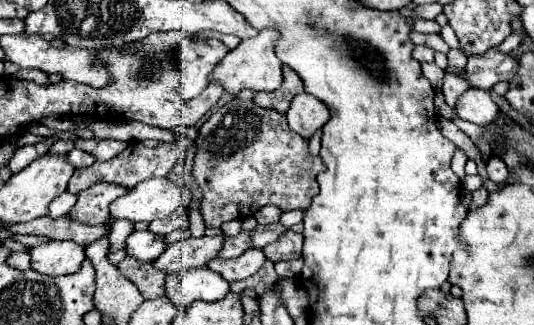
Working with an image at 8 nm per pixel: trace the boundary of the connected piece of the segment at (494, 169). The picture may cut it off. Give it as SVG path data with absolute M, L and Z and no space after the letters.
M490 157L488 161L488 179L494 183L504 183L508 179L508 167L498 157Z

